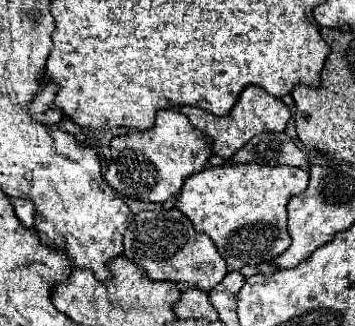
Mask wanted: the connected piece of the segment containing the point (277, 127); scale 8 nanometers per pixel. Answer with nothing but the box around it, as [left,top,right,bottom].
[180,86,292,160]

